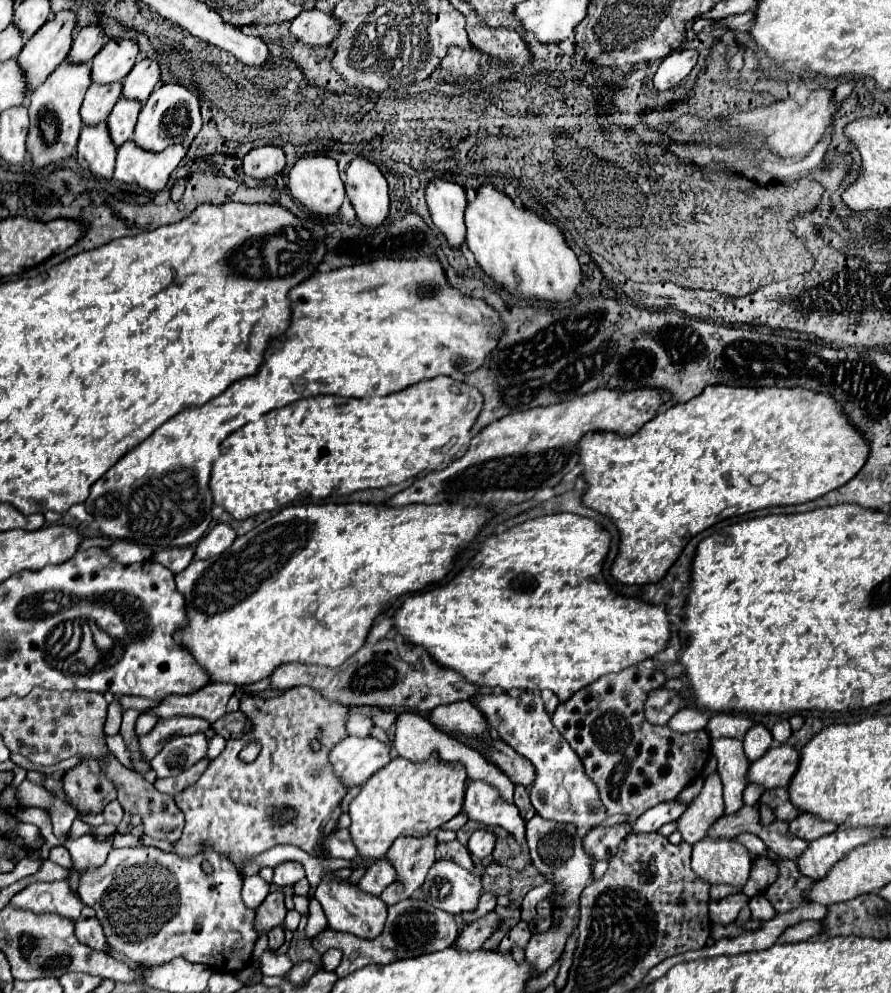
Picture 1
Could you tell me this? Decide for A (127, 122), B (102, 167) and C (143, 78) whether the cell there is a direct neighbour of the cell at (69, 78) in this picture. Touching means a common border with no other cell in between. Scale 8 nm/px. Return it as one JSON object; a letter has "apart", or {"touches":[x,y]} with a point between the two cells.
{"A":"apart","B":{"touches":[78,139]},"C":"apart"}

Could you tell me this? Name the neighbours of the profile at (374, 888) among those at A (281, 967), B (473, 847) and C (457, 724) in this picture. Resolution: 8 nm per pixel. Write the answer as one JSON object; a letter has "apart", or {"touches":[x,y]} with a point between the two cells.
{"A":"apart","B":"apart","C":"apart"}

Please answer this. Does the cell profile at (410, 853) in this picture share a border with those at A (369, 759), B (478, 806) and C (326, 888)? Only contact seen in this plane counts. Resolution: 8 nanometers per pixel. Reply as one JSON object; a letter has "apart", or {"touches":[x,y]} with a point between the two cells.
{"A":"apart","B":"apart","C":{"touches":[383,901]}}

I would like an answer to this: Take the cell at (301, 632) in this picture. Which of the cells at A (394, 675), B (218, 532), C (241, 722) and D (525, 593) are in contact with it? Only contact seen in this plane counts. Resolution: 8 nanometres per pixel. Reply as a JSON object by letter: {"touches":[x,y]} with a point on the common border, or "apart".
{"A":{"touches":[316,665]},"B":{"touches":[217,555]},"C":"apart","D":{"touches":[424,588]}}

